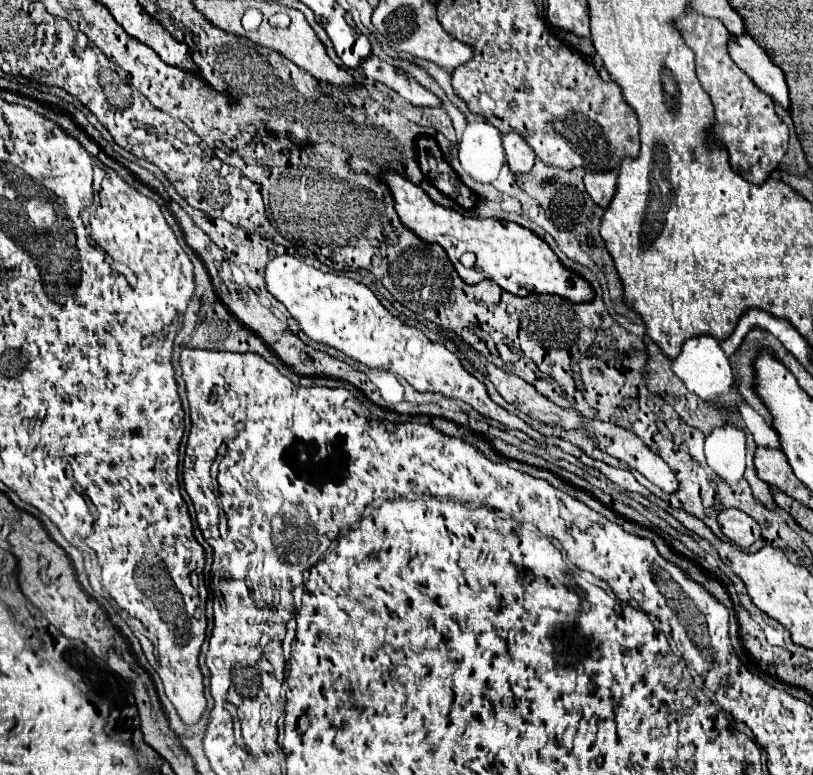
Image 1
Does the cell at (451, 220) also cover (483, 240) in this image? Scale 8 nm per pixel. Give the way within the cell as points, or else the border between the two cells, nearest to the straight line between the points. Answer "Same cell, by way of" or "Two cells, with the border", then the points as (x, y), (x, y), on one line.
Same cell, by way of (464, 237)

